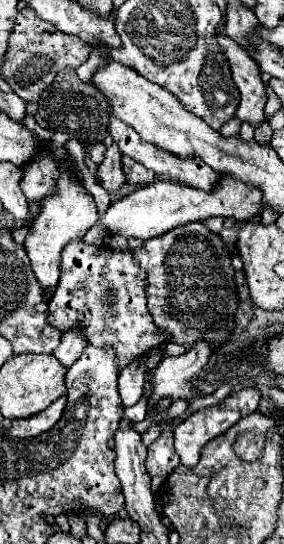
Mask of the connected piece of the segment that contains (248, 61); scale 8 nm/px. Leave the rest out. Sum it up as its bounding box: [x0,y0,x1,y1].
[217,36,265,126]

